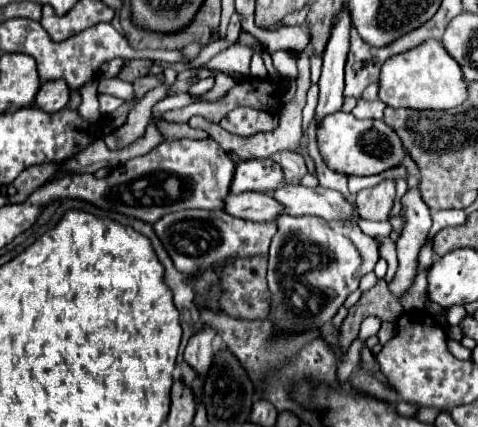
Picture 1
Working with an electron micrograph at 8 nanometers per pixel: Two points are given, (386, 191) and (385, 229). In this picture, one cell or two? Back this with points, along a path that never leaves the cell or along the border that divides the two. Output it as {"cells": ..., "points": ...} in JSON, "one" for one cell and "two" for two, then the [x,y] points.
{"cells":"two","points":[[361,218],[375,222],[386,221],[388,219]]}

